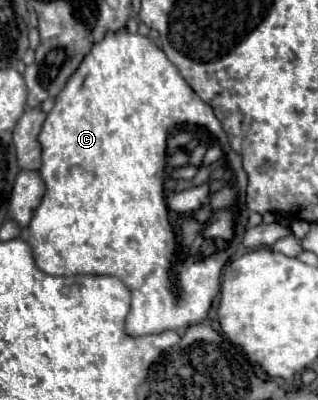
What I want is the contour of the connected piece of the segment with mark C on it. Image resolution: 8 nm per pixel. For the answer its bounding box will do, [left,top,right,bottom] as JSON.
[28,29,242,337]

